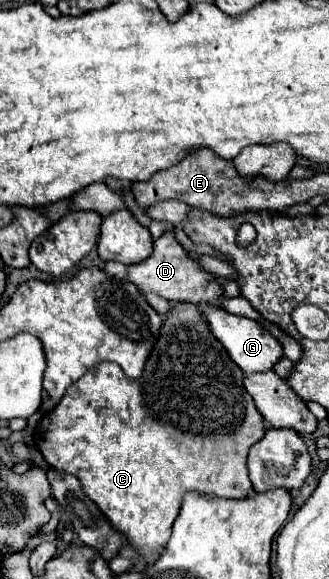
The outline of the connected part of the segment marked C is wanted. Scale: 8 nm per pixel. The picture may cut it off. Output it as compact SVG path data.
M177 302L177 304L171 304L171 310L165 314L163 326L159 330L159 338L155 340L155 346L153 346L153 350L147 358L145 370L139 378L135 378L135 380L127 378L123 368L115 362L101 362L101 364L89 368L83 374L83 378L79 378L79 382L69 386L69 390L65 392L61 402L41 418L33 440L35 440L37 450L43 454L45 462L49 464L49 468L63 470L65 474L77 476L79 482L81 482L83 492L101 506L101 512L113 522L113 528L123 532L129 538L129 542L137 548L137 552L149 562L149 558L157 556L165 548L165 544L169 542L171 526L173 526L173 522L179 514L181 498L183 498L185 492L195 490L199 494L211 494L211 496L219 496L219 498L221 496L223 498L245 498L253 492L253 486L249 482L249 472L247 472L247 452L255 442L259 442L263 438L265 420L257 412L257 408L253 404L253 398L247 394L247 390L243 386L243 378L245 378L243 370L239 370L239 366L229 358L229 354L221 346L221 342L211 334L207 322L201 316L199 306L197 304L187 304L187 302Z

